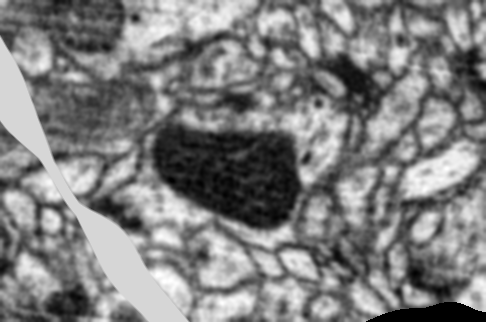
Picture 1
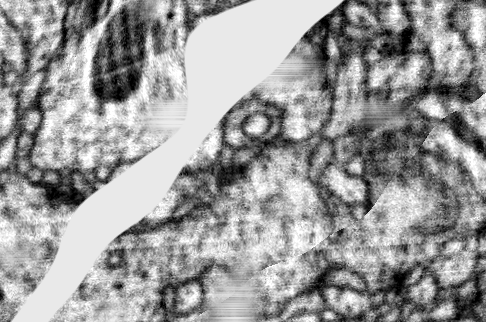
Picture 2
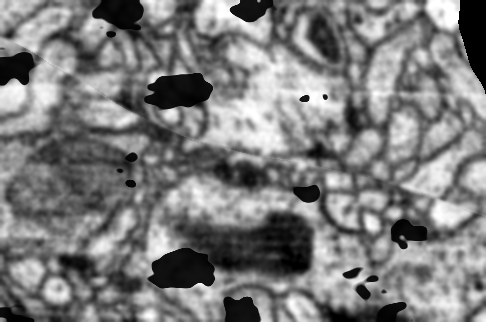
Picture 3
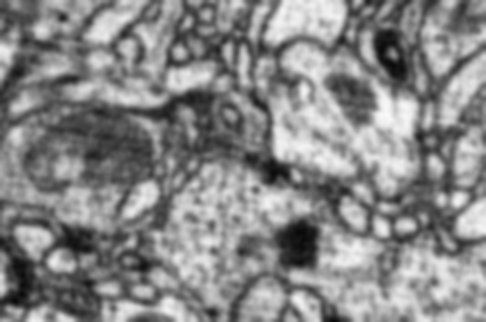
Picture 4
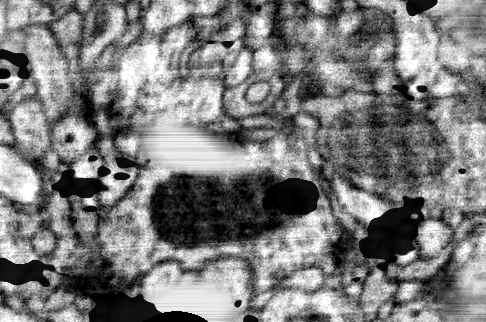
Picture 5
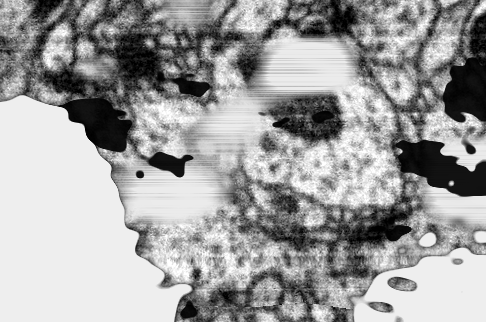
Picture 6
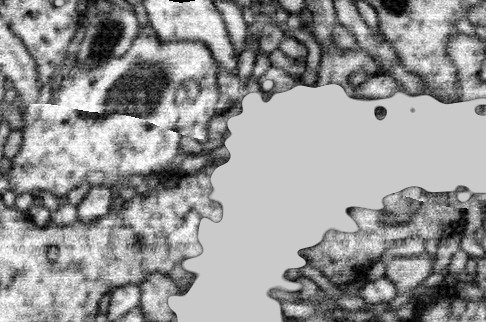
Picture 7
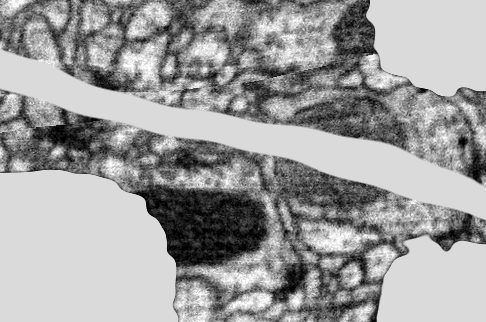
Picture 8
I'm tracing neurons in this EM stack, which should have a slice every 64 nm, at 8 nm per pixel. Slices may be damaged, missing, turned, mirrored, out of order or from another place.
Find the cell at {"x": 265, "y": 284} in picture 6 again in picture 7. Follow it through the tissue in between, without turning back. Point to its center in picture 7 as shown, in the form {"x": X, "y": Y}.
{"x": 158, "y": 296}

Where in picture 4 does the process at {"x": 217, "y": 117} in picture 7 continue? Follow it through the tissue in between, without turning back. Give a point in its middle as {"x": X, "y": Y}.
{"x": 255, "y": 119}

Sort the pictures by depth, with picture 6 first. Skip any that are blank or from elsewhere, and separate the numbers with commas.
6, 2, 7, 4, 3, 5, 8, 1

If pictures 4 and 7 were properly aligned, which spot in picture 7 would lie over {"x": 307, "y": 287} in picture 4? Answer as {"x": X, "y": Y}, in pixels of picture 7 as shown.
{"x": 126, "y": 285}

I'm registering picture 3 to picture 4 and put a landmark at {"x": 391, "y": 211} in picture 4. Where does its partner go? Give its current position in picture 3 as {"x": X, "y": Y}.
{"x": 375, "y": 202}

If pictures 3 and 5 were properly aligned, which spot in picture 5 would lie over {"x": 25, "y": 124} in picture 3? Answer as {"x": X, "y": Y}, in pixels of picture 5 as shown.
{"x": 436, "y": 85}

